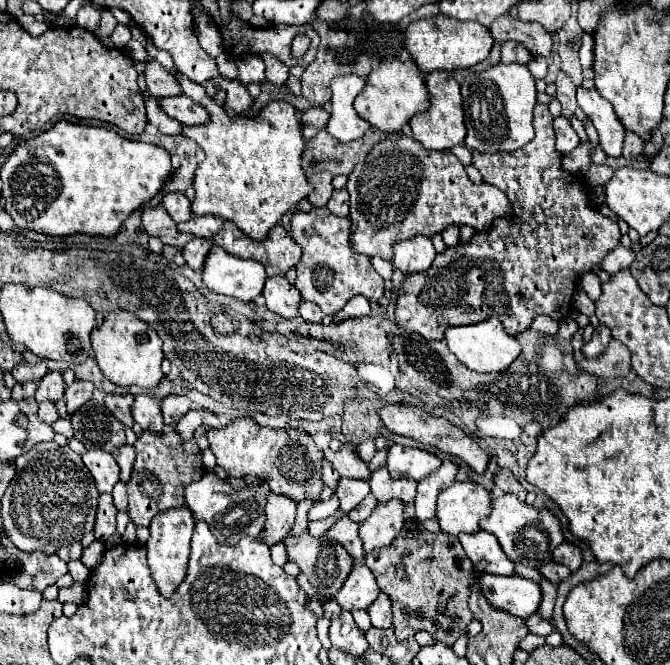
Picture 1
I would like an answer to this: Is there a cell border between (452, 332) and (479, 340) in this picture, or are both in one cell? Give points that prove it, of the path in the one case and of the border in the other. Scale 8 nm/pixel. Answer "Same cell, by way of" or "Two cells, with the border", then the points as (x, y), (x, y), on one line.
Same cell, by way of (467, 339)

